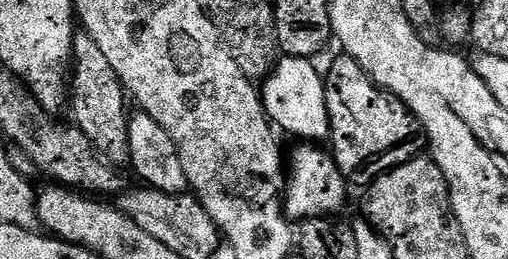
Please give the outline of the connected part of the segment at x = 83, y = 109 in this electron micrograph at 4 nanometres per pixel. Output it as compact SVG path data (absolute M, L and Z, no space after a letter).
M80 31L73 36L72 56L70 105L72 101L73 122L90 139L90 143L94 143L109 164L127 166L131 162L131 149L128 127L130 119L126 115L124 103L126 90L106 55L99 50L98 43L87 32Z

